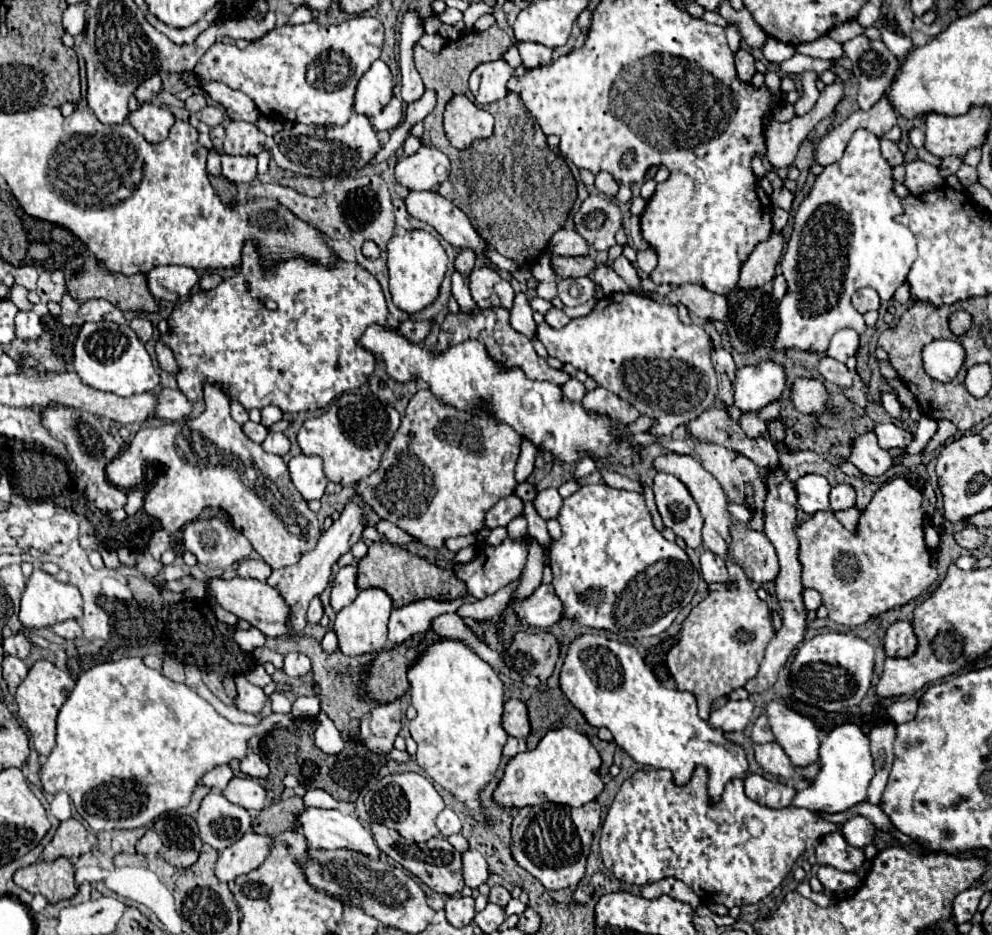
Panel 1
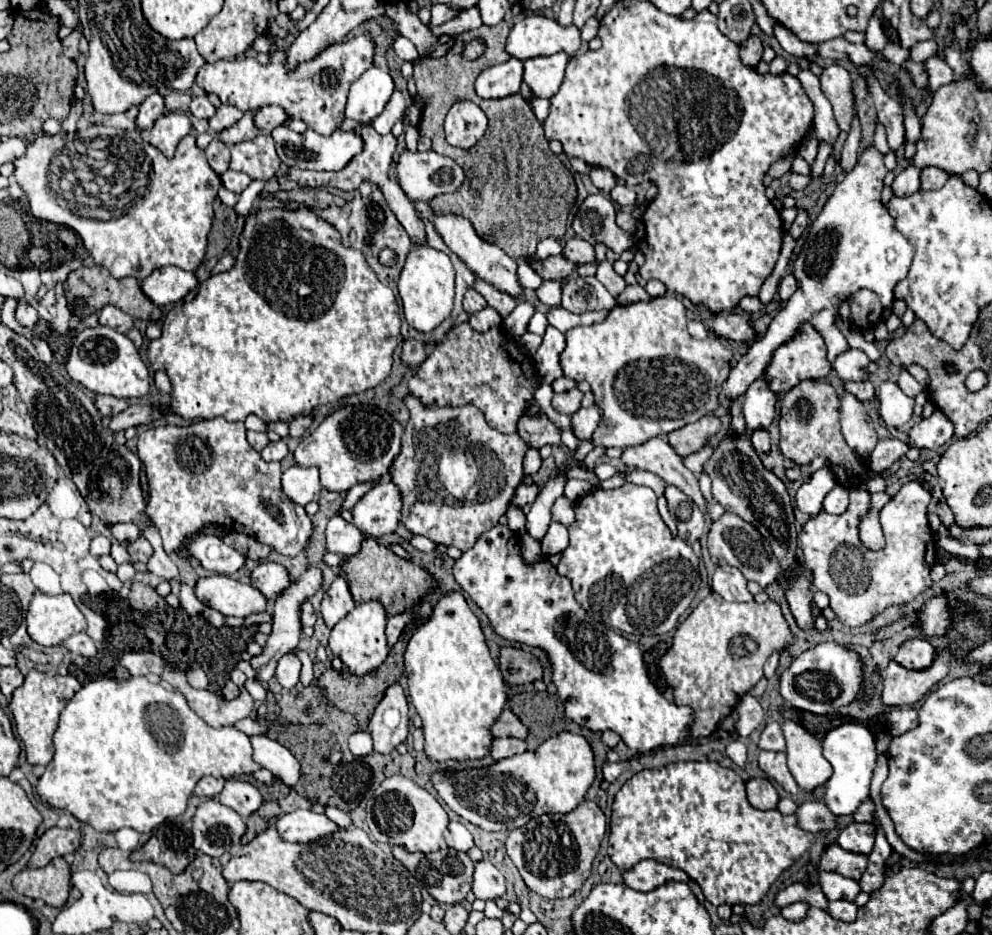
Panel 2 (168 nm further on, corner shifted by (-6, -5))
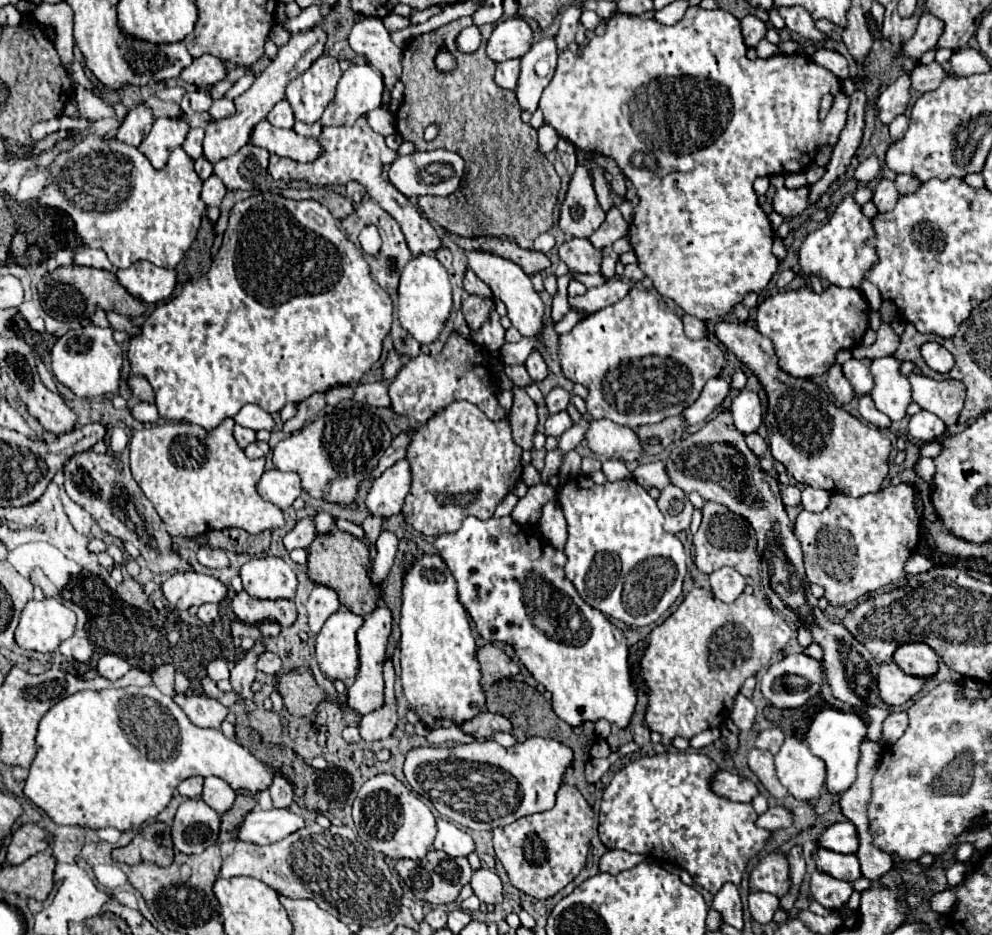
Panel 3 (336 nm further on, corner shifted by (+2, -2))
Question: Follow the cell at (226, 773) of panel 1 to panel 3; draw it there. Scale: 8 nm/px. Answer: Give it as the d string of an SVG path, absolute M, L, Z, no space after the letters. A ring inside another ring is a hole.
M192 776L192 778L186 778L178 784L178 792L186 798L198 798L202 794L202 782L204 778L202 776Z

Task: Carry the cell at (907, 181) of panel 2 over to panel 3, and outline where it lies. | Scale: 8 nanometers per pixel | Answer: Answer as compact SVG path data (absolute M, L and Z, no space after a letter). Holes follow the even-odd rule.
M880 180L880 182L876 184L876 188L874 188L874 198L872 198L872 202L876 204L878 212L884 214L884 212L890 212L890 210L896 206L898 198L900 198L900 196L898 196L898 192L894 190L894 182L890 182L890 180Z

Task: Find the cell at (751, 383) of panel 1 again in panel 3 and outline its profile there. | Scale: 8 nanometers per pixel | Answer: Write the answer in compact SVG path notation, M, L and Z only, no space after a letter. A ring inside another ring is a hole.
M740 390L740 394L734 398L732 408L730 408L732 416L734 416L734 424L742 434L752 434L758 430L760 422L762 422L762 404L758 394L750 392L750 390Z

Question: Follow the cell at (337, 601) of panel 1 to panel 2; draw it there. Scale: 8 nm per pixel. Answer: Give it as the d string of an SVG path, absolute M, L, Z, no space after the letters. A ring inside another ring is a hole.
M338 577L322 599L322 617L328 627L334 627L342 617L354 609L354 599L344 577Z

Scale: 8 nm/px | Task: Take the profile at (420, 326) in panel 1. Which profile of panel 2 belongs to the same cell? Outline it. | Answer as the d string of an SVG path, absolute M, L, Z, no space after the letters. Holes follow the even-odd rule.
M406 339L402 347L402 361L410 367L418 367L426 359L426 345L416 339Z

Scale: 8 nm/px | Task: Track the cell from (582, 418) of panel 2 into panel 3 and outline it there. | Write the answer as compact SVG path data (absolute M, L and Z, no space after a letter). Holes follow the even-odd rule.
M558 412L558 414L552 414L548 416L544 428L546 428L546 436L560 436L564 430L568 430L572 426L572 420L568 416L568 412Z

